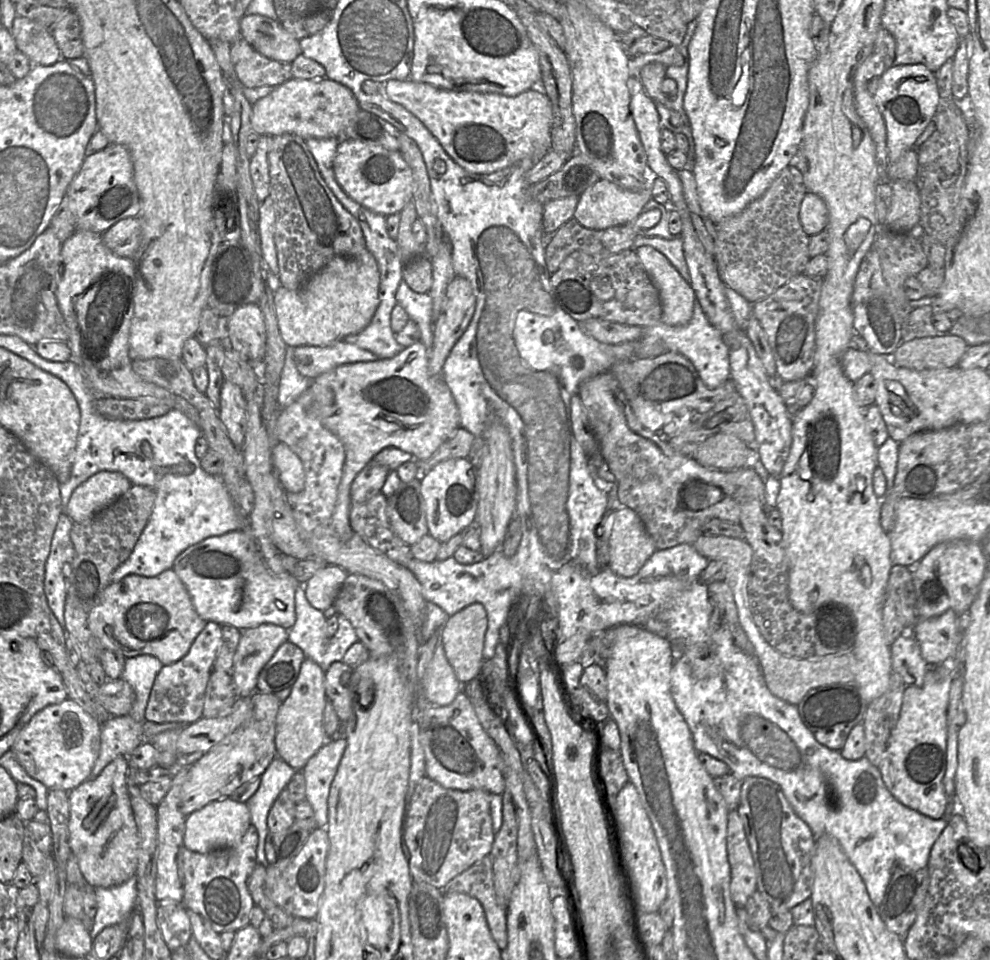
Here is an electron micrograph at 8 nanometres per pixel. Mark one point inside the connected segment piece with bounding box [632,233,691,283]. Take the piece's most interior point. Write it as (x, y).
(672, 248)

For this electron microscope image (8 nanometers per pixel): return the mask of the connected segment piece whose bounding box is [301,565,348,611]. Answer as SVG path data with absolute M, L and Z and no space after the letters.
M326 565L305 583L304 589L310 604L321 611L333 605L347 572L335 565Z

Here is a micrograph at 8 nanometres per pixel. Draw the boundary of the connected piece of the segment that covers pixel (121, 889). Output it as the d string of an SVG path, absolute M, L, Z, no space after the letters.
M137 876L118 886L96 887L95 894L97 911L89 932L93 941L104 928L130 920L138 901Z

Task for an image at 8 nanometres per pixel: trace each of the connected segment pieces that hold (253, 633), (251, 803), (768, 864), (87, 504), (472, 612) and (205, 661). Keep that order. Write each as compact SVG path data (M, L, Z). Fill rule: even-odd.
M270 623L241 630L231 671L239 696L251 695L256 691L260 670L288 640L288 631L282 626Z
M276 755L261 775L261 782L258 789L245 802L251 815L251 824L256 827L258 832L256 861L265 867L268 865L265 855L265 841L269 832L267 825L268 813L274 801L296 771Z
M763 777L745 778L742 781L737 812L743 822L753 856L757 876L756 890L767 900L772 913L790 911L810 899L816 837L794 812L781 788Z
M118 471L97 472L74 490L64 513L74 523L86 522L116 501L132 485L132 482Z
M475 602L448 616L440 630L440 642L444 647L445 655L461 683L476 679L484 668L483 647L487 623L485 607Z
M207 621L188 653L177 662L162 666L145 711L145 721L190 724L202 717L207 682L222 642L222 625Z

